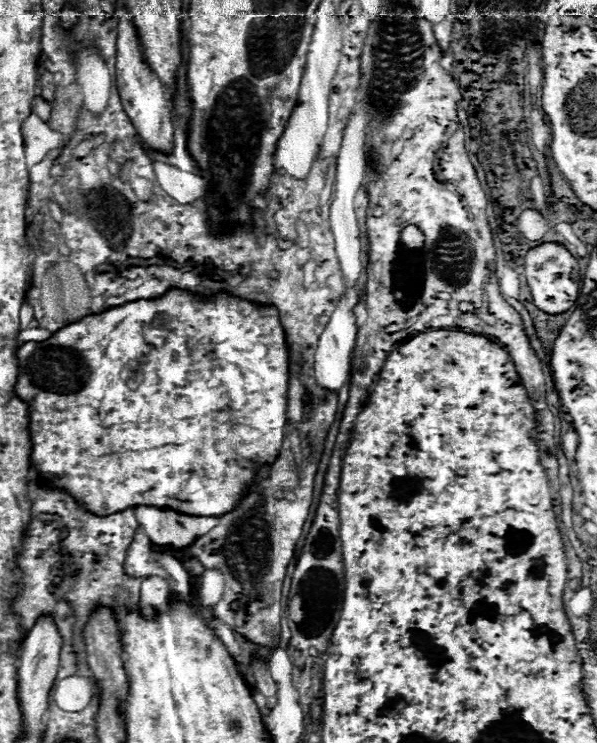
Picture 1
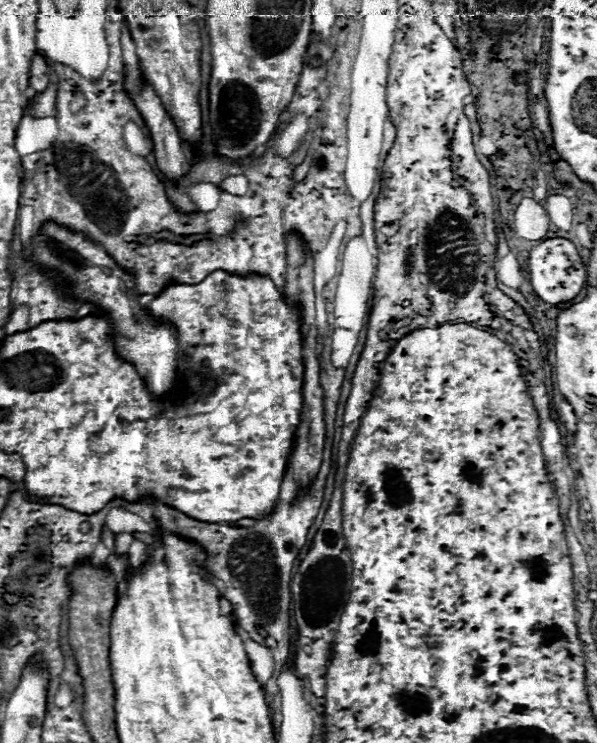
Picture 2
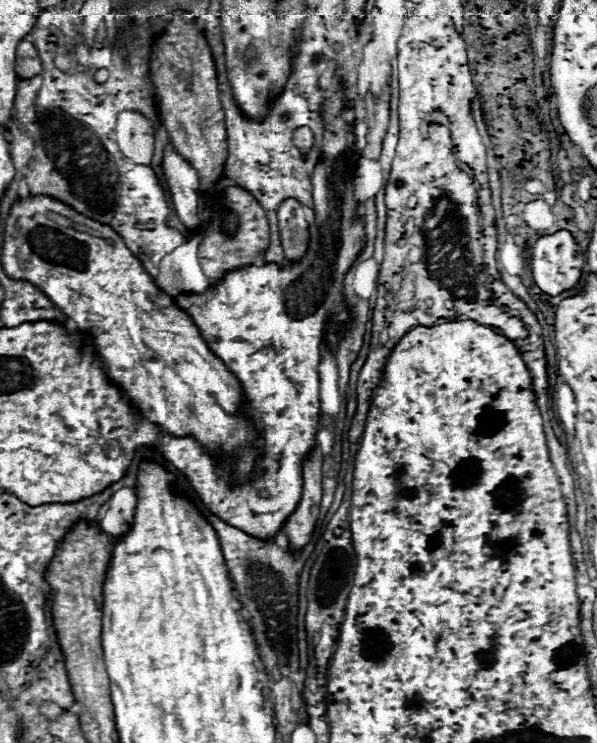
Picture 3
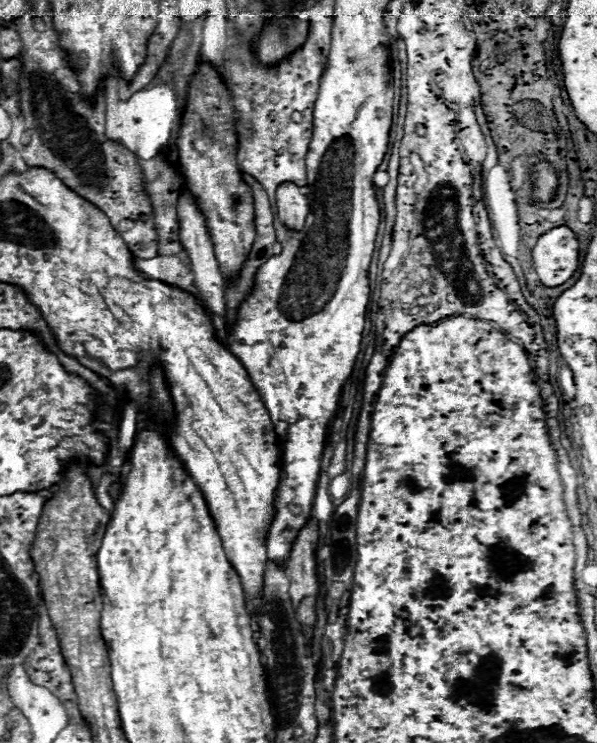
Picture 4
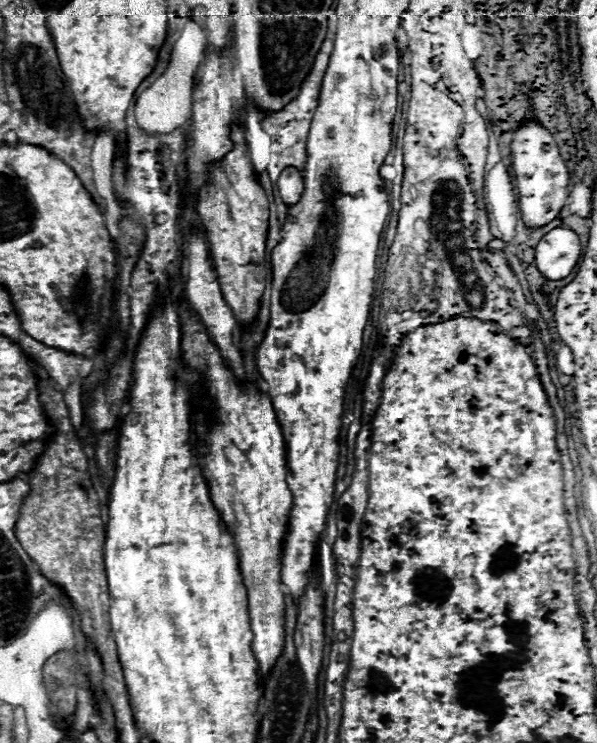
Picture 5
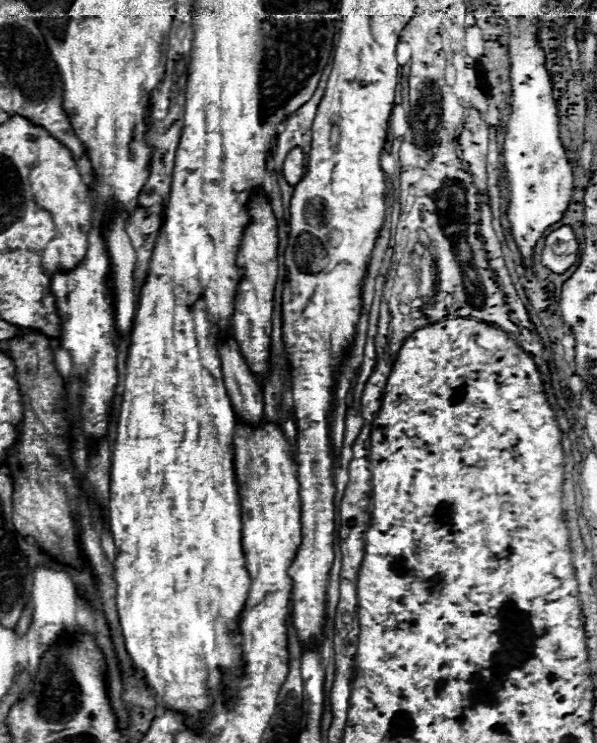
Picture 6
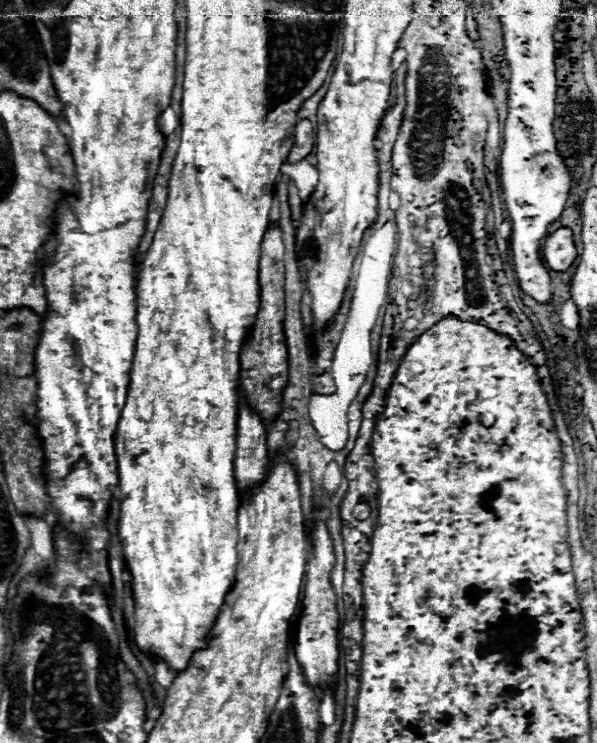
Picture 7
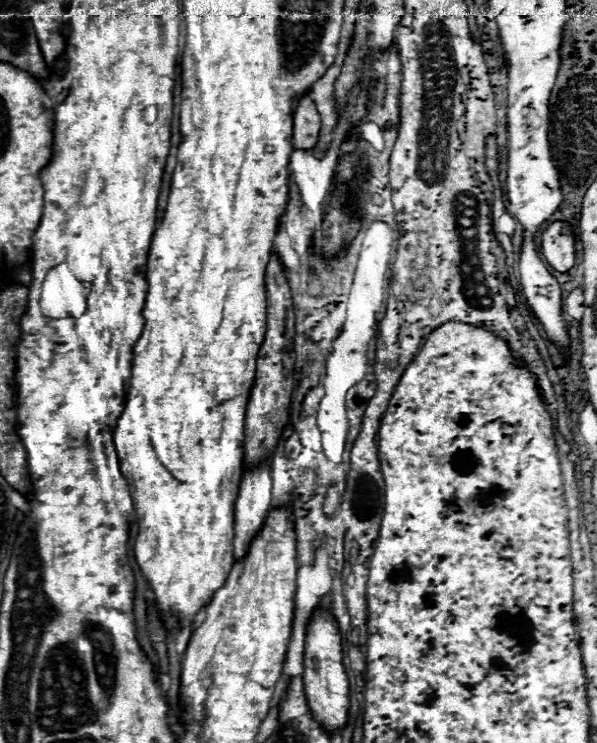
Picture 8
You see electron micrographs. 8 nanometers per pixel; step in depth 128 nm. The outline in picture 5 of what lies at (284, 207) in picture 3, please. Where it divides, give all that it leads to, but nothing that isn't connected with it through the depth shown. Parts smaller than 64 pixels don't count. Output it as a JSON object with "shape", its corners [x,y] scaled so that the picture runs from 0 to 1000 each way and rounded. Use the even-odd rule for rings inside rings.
{"shape":[[[482,223],[479,229],[472,229],[469,240],[466,240],[466,256],[469,256],[469,264],[472,269],[486,277],[486,275],[496,275],[506,264],[506,256],[509,256],[509,245],[506,245],[506,231],[492,223]]]}

